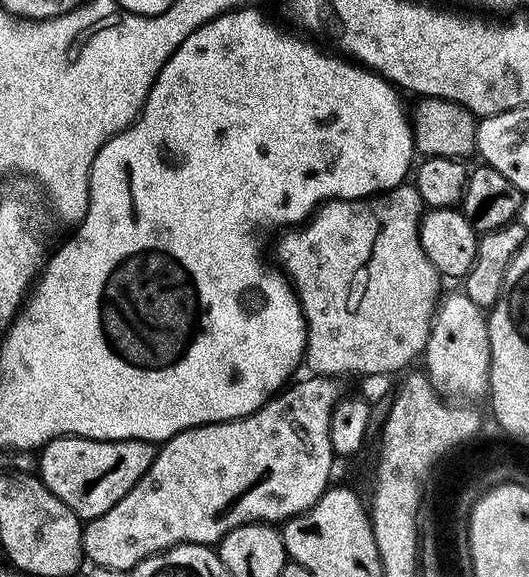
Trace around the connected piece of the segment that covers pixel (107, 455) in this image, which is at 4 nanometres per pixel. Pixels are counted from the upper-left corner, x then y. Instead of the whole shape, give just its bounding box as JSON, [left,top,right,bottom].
[38,437,157,521]

